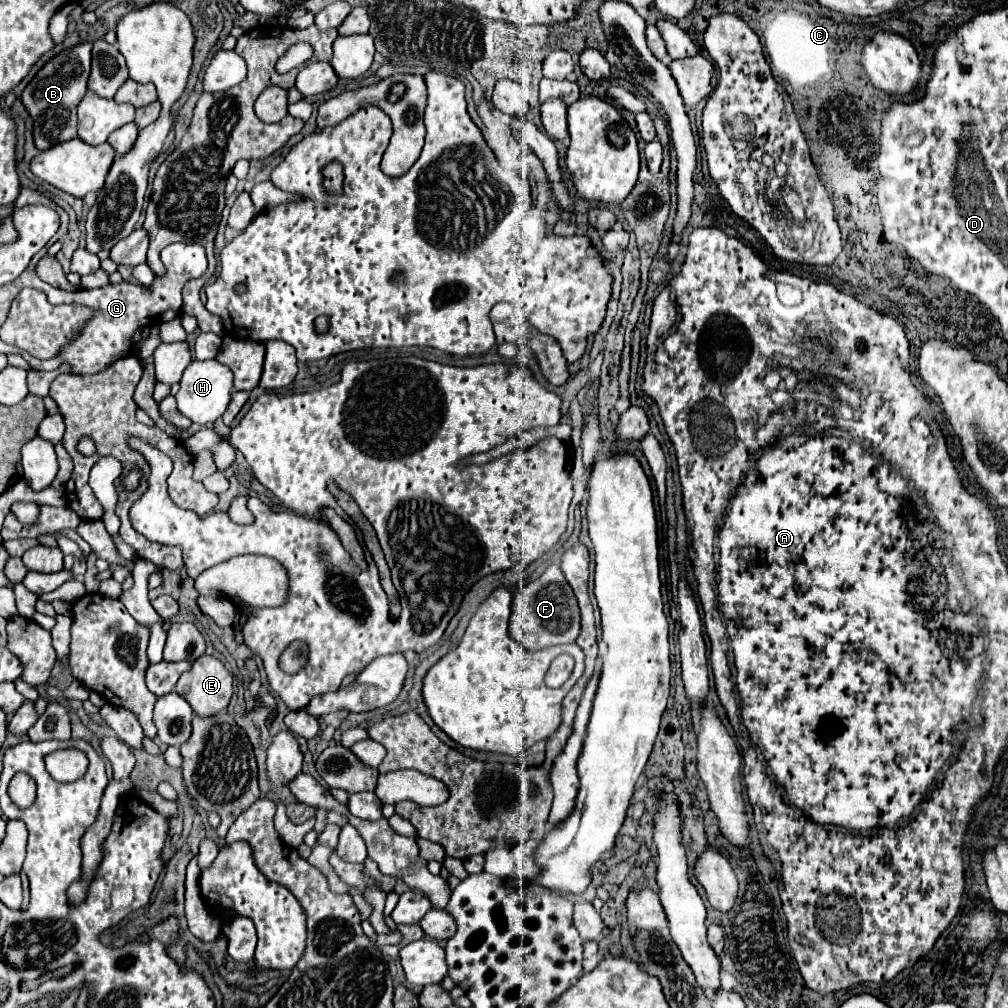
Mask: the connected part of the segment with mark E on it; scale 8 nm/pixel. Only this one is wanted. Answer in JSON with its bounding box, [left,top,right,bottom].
[176,656,232,716]

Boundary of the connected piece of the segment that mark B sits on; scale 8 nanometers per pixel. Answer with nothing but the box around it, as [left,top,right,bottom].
[20,42,90,150]

